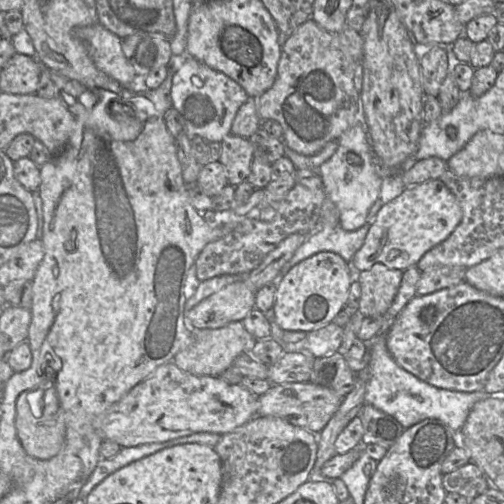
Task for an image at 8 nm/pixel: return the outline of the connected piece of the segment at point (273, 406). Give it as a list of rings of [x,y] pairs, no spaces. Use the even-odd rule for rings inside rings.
[[[310,382],[277,384],[258,397],[258,415],[280,417],[295,426],[319,434],[338,410],[342,399],[332,389]]]

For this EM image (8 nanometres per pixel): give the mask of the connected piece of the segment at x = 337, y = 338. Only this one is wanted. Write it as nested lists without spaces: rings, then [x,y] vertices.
[[[330,322],[323,327],[307,333],[304,340],[297,343],[282,344],[285,351],[306,351],[310,355],[323,357],[335,353],[342,343],[343,328]]]

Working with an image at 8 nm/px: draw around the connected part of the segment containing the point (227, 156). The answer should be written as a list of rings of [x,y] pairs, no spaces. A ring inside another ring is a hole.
[[[229,134],[221,142],[219,162],[226,169],[228,184],[236,187],[247,180],[254,158],[249,139]]]

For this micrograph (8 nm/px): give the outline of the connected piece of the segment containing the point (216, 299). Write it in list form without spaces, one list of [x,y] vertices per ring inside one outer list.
[[[243,278],[205,298],[189,312],[185,311],[185,317],[197,329],[217,329],[242,321],[255,308],[255,293]]]

